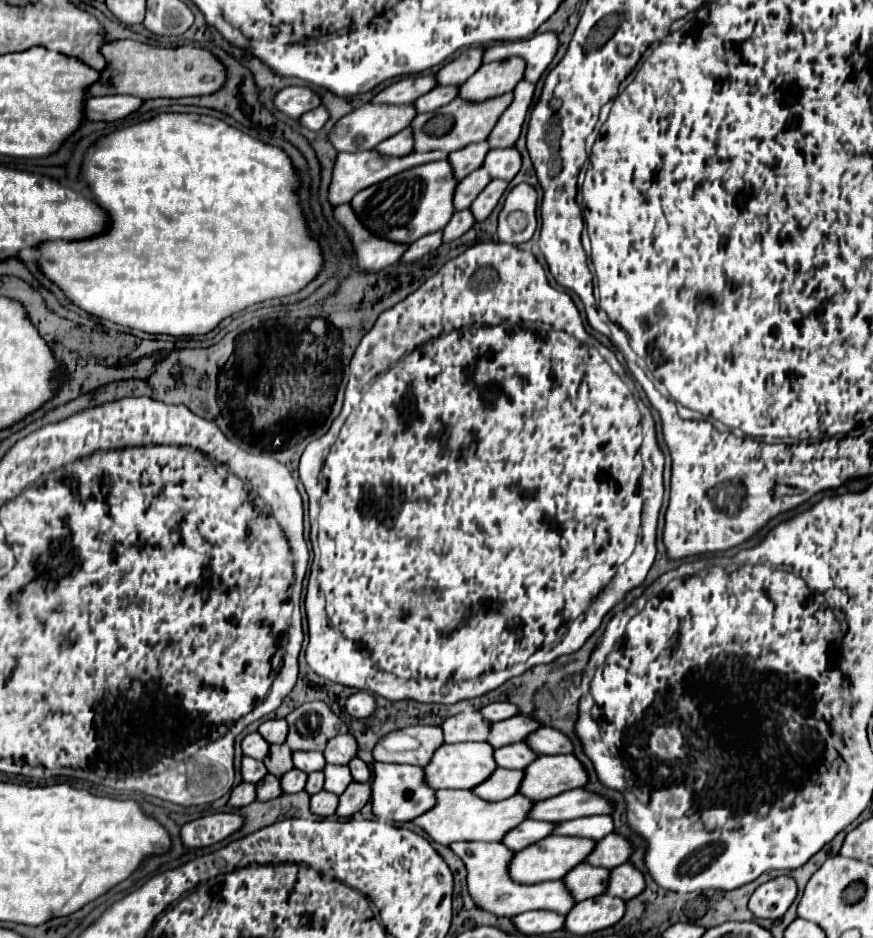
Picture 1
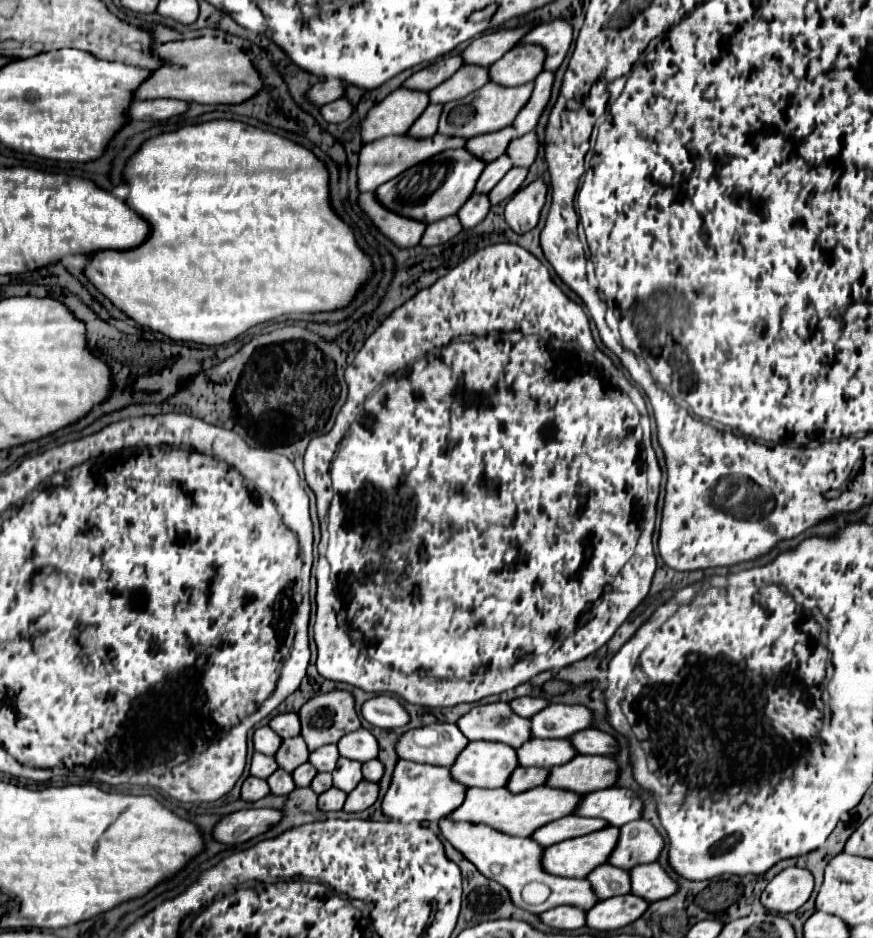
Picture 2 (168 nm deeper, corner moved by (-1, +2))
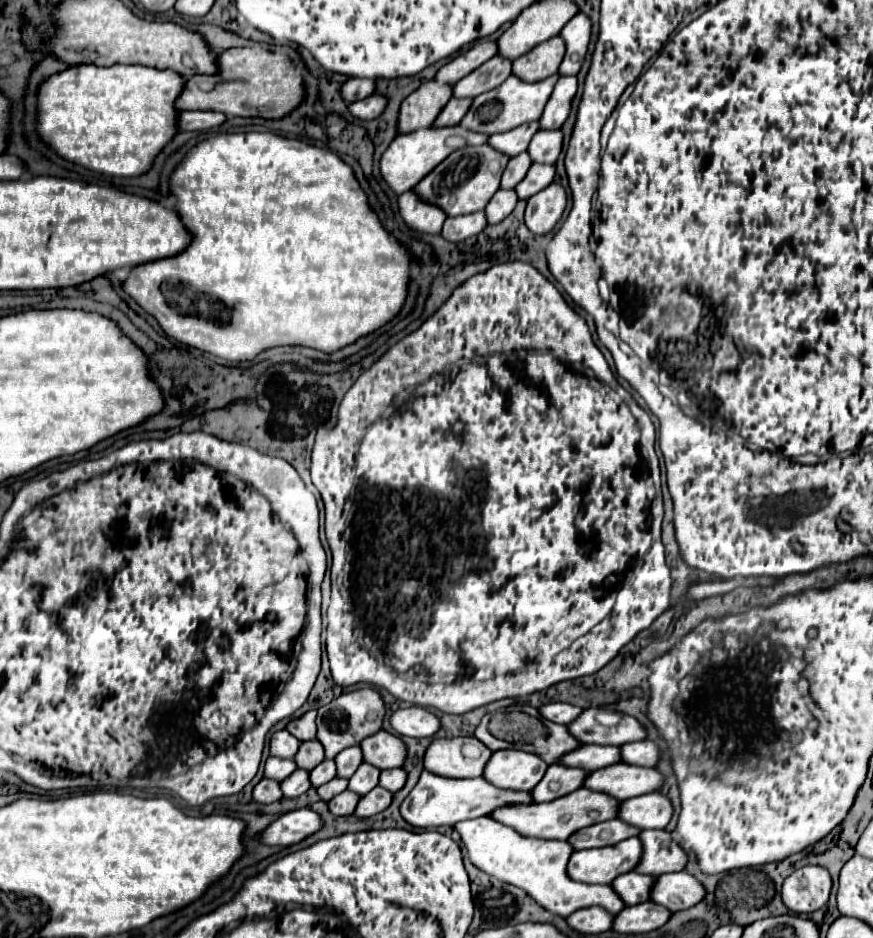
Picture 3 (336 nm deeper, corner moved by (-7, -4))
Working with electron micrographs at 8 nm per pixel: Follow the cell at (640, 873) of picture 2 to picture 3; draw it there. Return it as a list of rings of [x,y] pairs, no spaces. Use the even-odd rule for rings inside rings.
[[[680,871],[680,873],[664,873],[656,877],[650,899],[658,905],[664,905],[666,909],[682,911],[692,905],[696,905],[706,895],[702,883],[698,883],[692,875]]]

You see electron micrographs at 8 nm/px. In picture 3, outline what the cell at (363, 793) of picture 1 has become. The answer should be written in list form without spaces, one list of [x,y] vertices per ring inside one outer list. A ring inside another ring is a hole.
[[[374,787],[370,793],[360,797],[354,815],[356,817],[372,817],[372,815],[384,811],[390,803],[392,803],[392,793],[382,787]]]

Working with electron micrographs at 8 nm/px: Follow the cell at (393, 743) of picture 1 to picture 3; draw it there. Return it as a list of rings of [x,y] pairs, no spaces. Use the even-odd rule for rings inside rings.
[[[476,737],[432,739],[424,753],[424,769],[454,779],[480,777],[490,753]]]

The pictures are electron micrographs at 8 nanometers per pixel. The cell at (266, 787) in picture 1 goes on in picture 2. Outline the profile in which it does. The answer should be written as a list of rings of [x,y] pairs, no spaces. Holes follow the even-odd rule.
[[[276,769],[266,781],[268,781],[274,795],[288,795],[290,791],[296,789],[296,785],[292,781],[292,773],[288,773],[284,769]]]

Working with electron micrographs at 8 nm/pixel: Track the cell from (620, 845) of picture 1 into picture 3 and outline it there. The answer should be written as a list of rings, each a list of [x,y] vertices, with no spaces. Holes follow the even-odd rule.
[[[664,829],[640,831],[642,859],[636,865],[636,873],[658,877],[670,871],[682,871],[686,865],[686,853]]]

